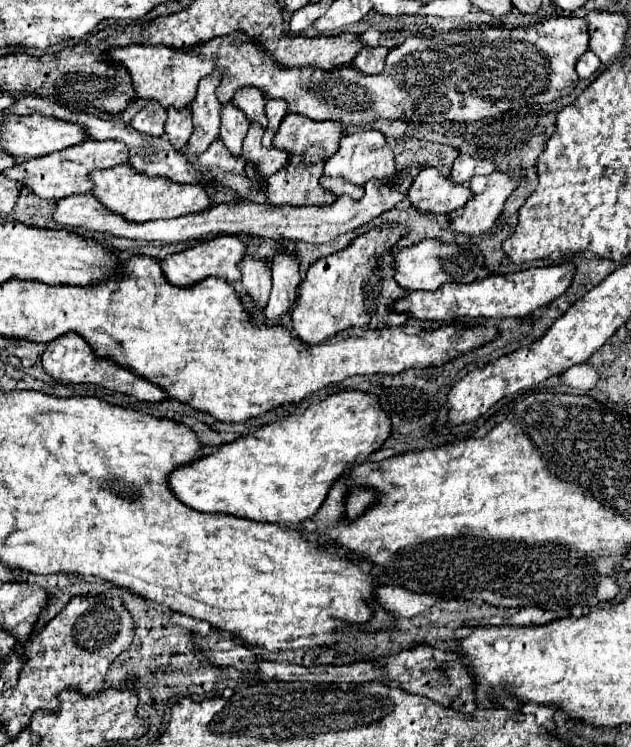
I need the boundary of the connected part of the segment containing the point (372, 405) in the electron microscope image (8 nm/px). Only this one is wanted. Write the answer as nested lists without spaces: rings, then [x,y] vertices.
[[[342,390],[328,396],[324,402],[310,406],[304,414],[286,416],[282,422],[278,420],[256,432],[244,434],[236,442],[220,446],[214,454],[174,470],[170,474],[170,488],[178,500],[198,512],[222,512],[272,524],[300,524],[318,512],[336,480],[340,480],[352,466],[368,460],[372,452],[382,448],[390,432],[390,416],[378,406],[378,398],[374,398],[374,394]]]

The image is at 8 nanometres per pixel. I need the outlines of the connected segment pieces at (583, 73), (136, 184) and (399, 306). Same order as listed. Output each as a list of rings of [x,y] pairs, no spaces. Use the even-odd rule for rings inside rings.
[[[586,50],[580,58],[578,58],[578,64],[576,64],[576,72],[580,78],[588,78],[592,76],[600,66],[600,60],[598,56],[592,52],[592,50]]]
[[[114,166],[110,170],[92,172],[92,180],[96,184],[94,196],[112,212],[124,216],[132,222],[148,222],[148,220],[166,220],[178,218],[192,212],[210,210],[214,204],[210,202],[210,194],[206,184],[178,184],[164,176],[148,176],[144,172],[132,170],[132,166]]]
[[[564,262],[558,266],[546,268],[528,268],[514,274],[492,274],[484,280],[472,284],[450,284],[442,286],[438,292],[408,292],[402,300],[394,304],[394,310],[410,314],[420,320],[440,320],[450,322],[458,316],[484,316],[484,318],[522,318],[530,316],[534,310],[548,306],[552,300],[562,296],[574,278],[576,266],[572,262]]]

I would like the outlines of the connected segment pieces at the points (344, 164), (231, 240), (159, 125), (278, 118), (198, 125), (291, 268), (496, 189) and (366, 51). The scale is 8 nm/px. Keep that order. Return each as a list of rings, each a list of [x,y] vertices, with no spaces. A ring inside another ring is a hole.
[[[364,130],[364,132],[356,132],[356,134],[346,134],[340,140],[338,152],[326,162],[324,174],[326,176],[342,176],[342,178],[346,178],[346,180],[350,180],[350,182],[354,182],[358,186],[364,186],[372,178],[394,180],[396,178],[394,152],[388,148],[382,132]]]
[[[222,234],[222,236],[216,236],[214,240],[202,242],[194,248],[184,250],[184,252],[170,254],[162,262],[162,272],[164,272],[168,282],[172,282],[174,286],[182,286],[182,288],[194,286],[196,282],[200,282],[208,276],[218,276],[218,278],[224,278],[228,282],[236,282],[238,276],[240,276],[238,270],[240,270],[240,260],[242,260],[244,254],[246,254],[246,246],[244,246],[244,240],[240,236]]]
[[[148,102],[132,120],[132,128],[150,136],[162,136],[166,122],[166,110],[158,102]]]
[[[268,100],[266,102],[266,116],[268,116],[268,128],[266,128],[266,134],[264,134],[264,146],[272,146],[272,138],[282,122],[282,118],[288,114],[286,110],[286,102],[282,100]]]
[[[214,70],[206,78],[200,80],[198,94],[192,102],[192,120],[194,120],[194,132],[188,140],[186,152],[200,156],[206,146],[218,138],[218,128],[220,128],[220,108],[222,104],[216,98],[216,86],[222,80],[222,72]]]
[[[278,246],[278,254],[274,254],[274,262],[272,262],[272,294],[266,306],[266,318],[270,322],[280,320],[280,314],[292,310],[294,300],[296,300],[296,290],[298,290],[298,282],[300,278],[300,270],[298,270],[298,256],[294,250],[290,250],[290,254],[286,254],[280,246]]]
[[[496,170],[488,176],[474,176],[470,180],[470,190],[474,198],[466,202],[452,216],[452,228],[464,234],[484,234],[492,228],[496,218],[500,216],[504,202],[518,188],[518,184],[504,172]]]
[[[378,46],[378,48],[362,48],[362,54],[358,54],[352,60],[352,66],[364,74],[380,74],[384,68],[384,58],[388,54],[388,48]]]

